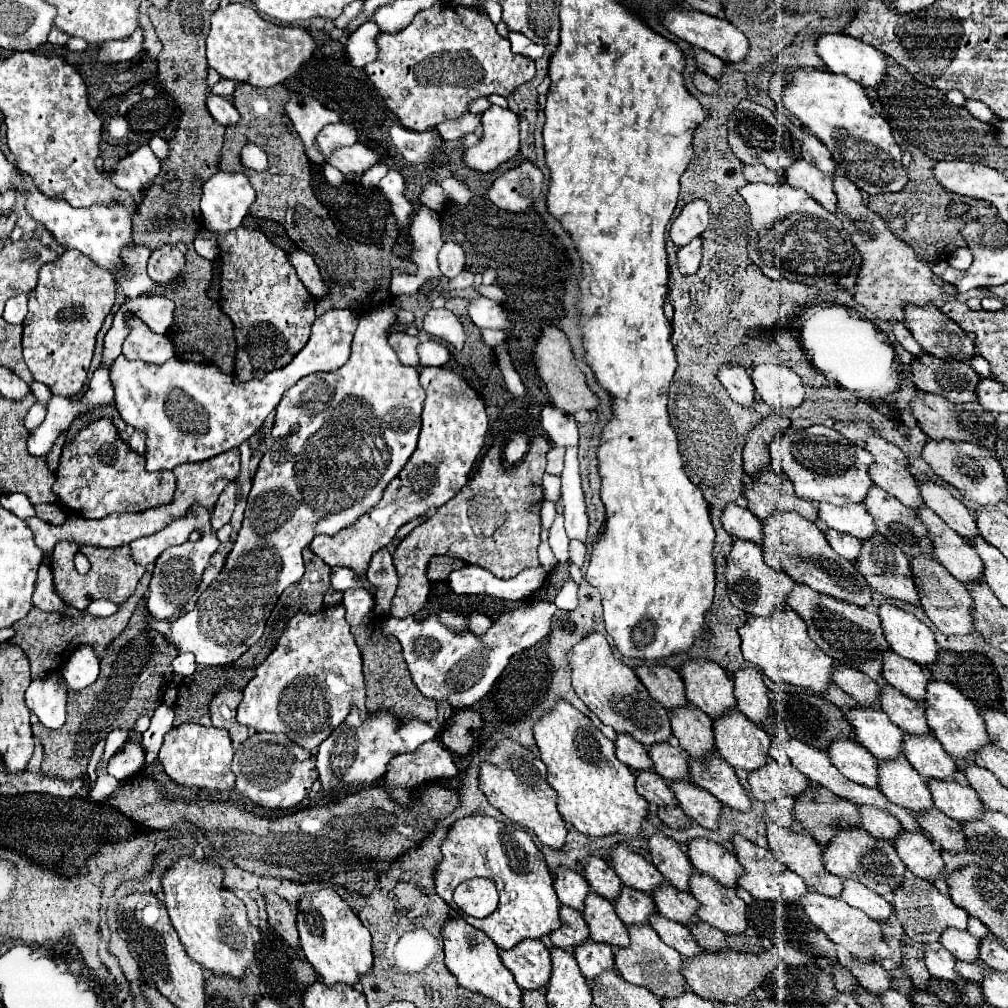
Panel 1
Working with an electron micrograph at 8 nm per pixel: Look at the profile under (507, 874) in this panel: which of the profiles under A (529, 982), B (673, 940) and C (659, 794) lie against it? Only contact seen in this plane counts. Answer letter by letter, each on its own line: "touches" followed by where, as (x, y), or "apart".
A: touches (519, 943)
B: apart
C: apart

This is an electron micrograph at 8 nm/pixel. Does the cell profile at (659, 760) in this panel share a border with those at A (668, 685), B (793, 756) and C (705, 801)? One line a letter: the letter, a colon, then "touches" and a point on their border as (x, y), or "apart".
A: apart
B: apart
C: touches (679, 781)

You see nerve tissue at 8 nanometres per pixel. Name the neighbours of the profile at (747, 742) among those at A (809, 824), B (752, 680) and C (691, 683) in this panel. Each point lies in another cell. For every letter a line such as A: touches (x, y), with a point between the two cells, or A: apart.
A: apart
B: touches (747, 716)
C: touches (724, 712)

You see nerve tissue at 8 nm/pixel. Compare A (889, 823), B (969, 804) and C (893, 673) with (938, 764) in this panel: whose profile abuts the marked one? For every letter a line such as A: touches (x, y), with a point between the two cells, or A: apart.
A: apart
B: touches (939, 779)
C: apart

